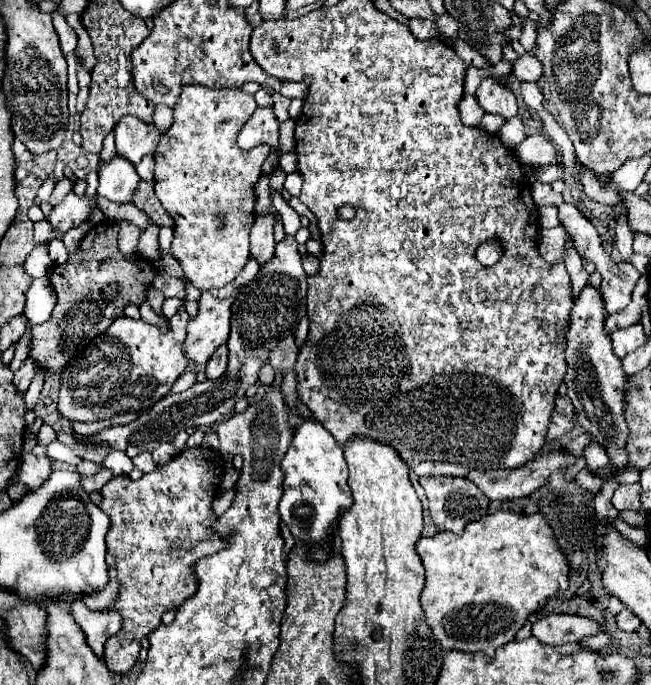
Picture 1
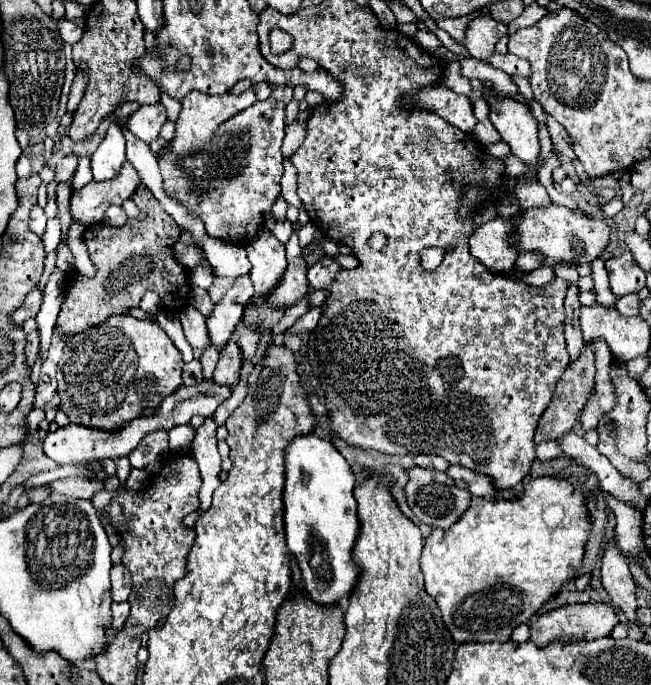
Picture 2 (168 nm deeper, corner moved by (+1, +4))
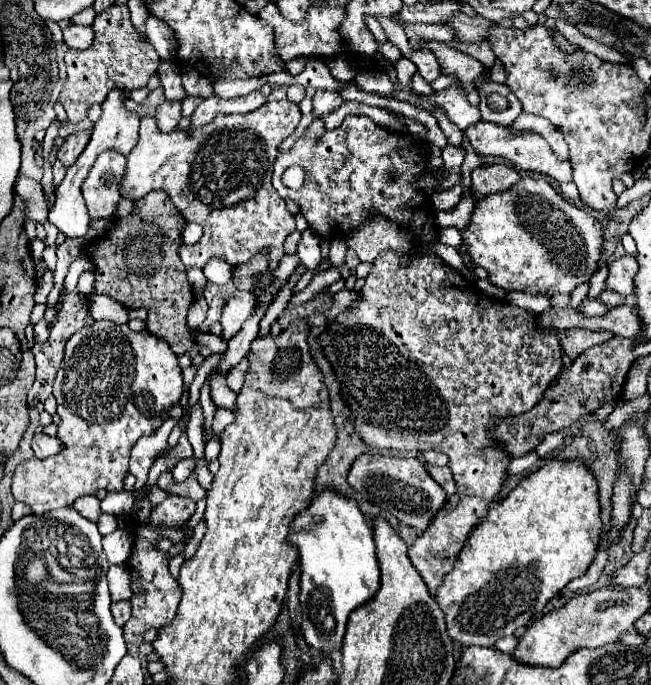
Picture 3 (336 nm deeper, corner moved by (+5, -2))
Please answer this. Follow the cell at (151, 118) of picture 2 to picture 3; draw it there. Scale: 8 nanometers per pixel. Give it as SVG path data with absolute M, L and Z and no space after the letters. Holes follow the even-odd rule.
M165 102L155 114L161 130L173 130L181 122L181 102Z

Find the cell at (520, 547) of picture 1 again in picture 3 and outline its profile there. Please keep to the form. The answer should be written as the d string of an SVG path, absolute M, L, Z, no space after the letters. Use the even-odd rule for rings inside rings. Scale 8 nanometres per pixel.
M547 460L545 466L523 478L507 498L489 508L489 514L469 534L453 572L439 586L435 600L445 612L449 636L465 646L493 646L499 638L519 632L561 588L585 574L597 554L599 536L601 508L597 478L579 460Z

